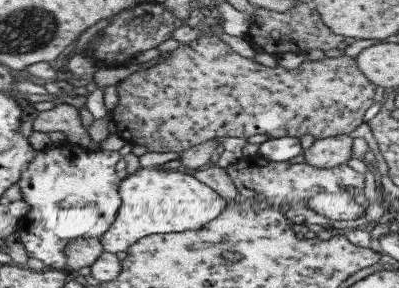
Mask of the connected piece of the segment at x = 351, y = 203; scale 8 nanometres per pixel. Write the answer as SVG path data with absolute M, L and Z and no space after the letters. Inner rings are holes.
M350 189L337 192L321 192L308 200L309 209L333 221L359 219L366 211L362 204L356 201Z

